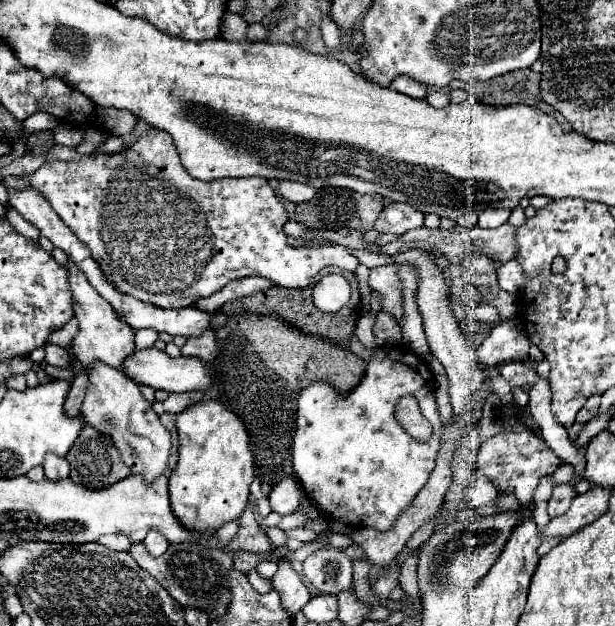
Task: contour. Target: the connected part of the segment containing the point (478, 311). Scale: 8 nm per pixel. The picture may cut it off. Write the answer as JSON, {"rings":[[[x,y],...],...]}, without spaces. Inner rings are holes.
{"rings":[[[479,303],[475,309],[471,309],[467,313],[467,319],[479,319],[479,321],[487,321],[487,323],[493,323],[493,325],[501,321],[497,309],[491,307],[491,305],[487,305],[487,303]]]}

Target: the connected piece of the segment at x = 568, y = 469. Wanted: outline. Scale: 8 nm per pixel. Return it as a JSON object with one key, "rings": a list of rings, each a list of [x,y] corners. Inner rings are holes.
{"rings":[[[561,465],[561,467],[553,473],[551,481],[553,481],[555,485],[561,485],[561,483],[573,483],[573,481],[575,481],[575,469],[573,469],[571,465]]]}

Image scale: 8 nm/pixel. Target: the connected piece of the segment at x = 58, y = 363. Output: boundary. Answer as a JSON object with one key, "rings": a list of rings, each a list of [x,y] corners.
{"rings":[[[51,343],[45,347],[45,361],[53,367],[59,367],[59,369],[69,369],[73,363],[67,349],[63,349],[59,345],[51,345]]]}

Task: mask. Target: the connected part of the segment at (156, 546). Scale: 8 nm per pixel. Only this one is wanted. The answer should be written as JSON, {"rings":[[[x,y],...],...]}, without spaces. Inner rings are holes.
{"rings":[[[151,531],[151,533],[145,537],[143,545],[147,547],[147,551],[149,551],[153,557],[161,557],[161,555],[167,551],[167,547],[169,547],[167,539],[165,539],[161,533],[157,533],[157,531]]]}

